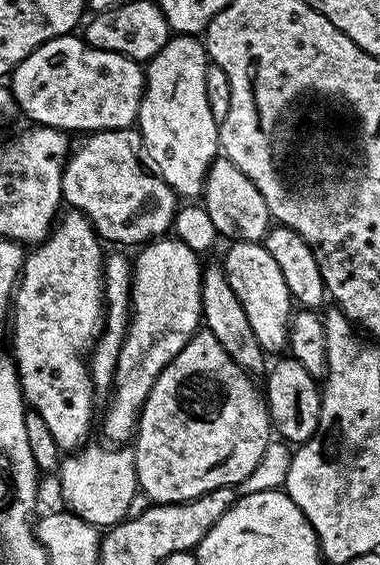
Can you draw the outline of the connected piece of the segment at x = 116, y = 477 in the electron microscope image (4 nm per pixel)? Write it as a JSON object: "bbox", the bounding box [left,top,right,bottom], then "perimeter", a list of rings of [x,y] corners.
{"bbox":[59,445,139,528],"perimeter":[[[106,445],[90,446],[80,449],[74,456],[64,457],[67,459],[59,466],[59,490],[67,501],[66,509],[72,514],[96,528],[110,528],[128,515],[130,510],[127,509],[134,504],[139,490],[135,451]]]}

